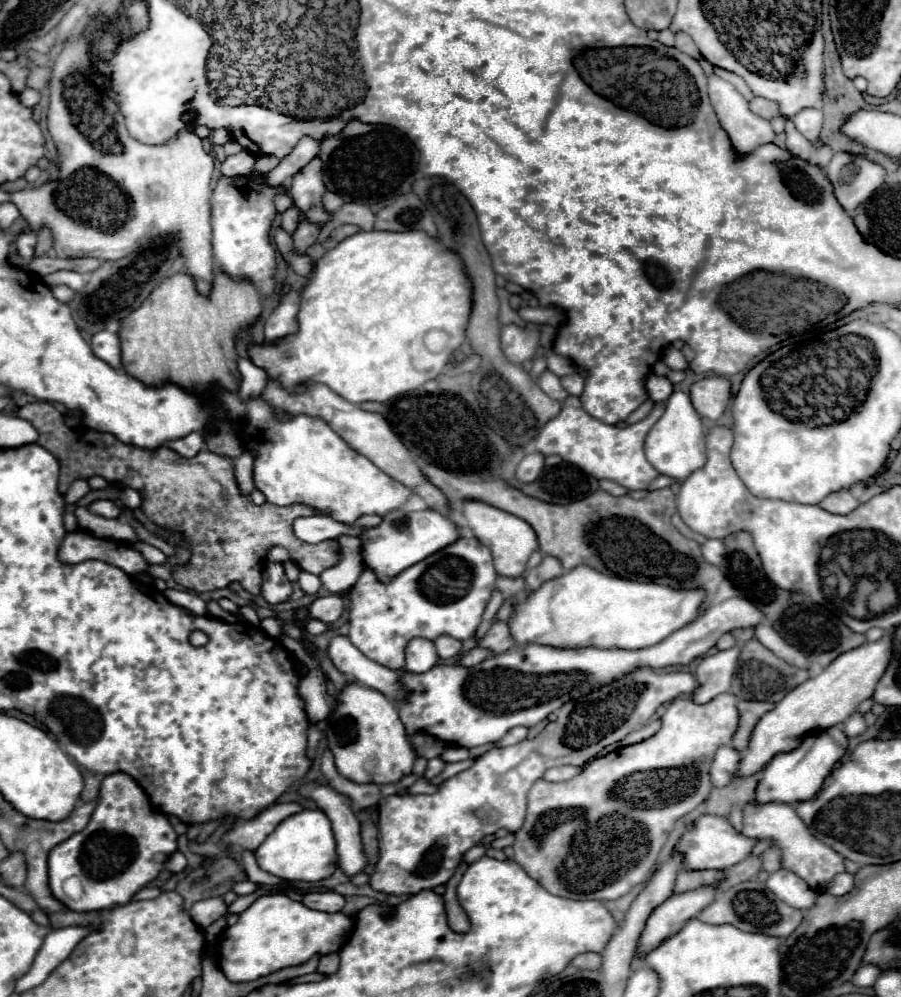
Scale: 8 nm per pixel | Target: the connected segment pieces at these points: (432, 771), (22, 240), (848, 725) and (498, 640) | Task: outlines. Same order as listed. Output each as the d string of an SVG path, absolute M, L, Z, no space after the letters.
M441 757L429 759L429 763L427 763L427 771L425 771L425 779L431 779L431 777L439 775L439 773L443 771L443 767L445 767L445 761L443 761Z
M33 231L23 233L23 235L17 239L17 253L19 253L23 259L31 259L33 253L35 253L35 243L37 243L37 235L35 235Z
M853 713L853 715L843 723L843 731L845 731L847 737L861 735L865 729L867 729L867 725L865 725L865 719L863 719L863 713Z
M493 623L493 627L487 631L487 635L479 641L479 647L489 649L493 655L501 655L507 653L509 649L513 649L513 641L509 639L509 627L507 623Z

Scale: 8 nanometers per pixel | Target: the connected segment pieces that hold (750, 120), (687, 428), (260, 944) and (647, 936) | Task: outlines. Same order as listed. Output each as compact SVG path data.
M707 61L705 63L705 71L707 71L707 79L709 79L709 99L711 99L711 105L719 117L719 123L723 127L723 131L729 135L729 141L731 141L731 147L733 151L739 155L739 157L749 157L757 147L761 145L767 145L767 143L773 143L775 141L775 131L771 129L771 123L759 115L755 115L751 109L749 109L749 103L739 95L739 91L719 79L717 75L711 73L711 65Z
M675 391L665 405L665 413L661 419L651 427L645 439L645 457L649 463L663 475L675 477L683 481L689 473L693 473L697 467L705 465L705 437L701 429L701 419L695 413L689 395L683 391Z
M265 895L245 909L233 927L225 929L217 963L229 981L253 981L283 967L303 965L313 955L337 953L351 935L353 925L355 917L351 915L313 911L287 895Z
M699 887L697 891L687 891L685 895L671 895L647 919L635 955L645 957L665 939L677 935L677 931L681 931L681 927L689 919L695 919L713 899L715 899L713 887Z

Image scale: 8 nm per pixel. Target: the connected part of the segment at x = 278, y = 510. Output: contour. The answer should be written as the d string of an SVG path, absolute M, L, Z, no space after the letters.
M45 401L19 407L17 417L29 421L37 429L37 445L49 449L51 455L55 455L61 463L61 495L75 479L101 475L107 481L117 481L121 487L139 491L143 499L141 511L147 519L175 533L181 531L191 549L191 559L187 565L177 565L173 569L173 579L189 591L203 593L239 581L245 591L257 595L261 591L259 559L265 559L273 545L285 547L291 555L291 561L295 561L299 569L313 575L333 567L339 559L337 541L321 541L317 545L309 545L301 543L293 535L293 521L303 515L315 515L317 511L299 503L293 507L273 507L271 503L253 505L249 497L239 493L229 457L221 457L211 451L199 451L199 455L193 459L185 459L167 447L145 451L125 445L113 435L105 437L89 429L71 429L65 425L63 415L59 415L61 421L53 419L53 407Z

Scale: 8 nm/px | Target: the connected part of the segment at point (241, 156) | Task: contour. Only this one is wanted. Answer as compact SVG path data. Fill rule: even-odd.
M241 151L237 155L231 155L223 161L221 165L221 173L225 177L247 177L253 173L253 165L255 165L255 157L249 151Z

